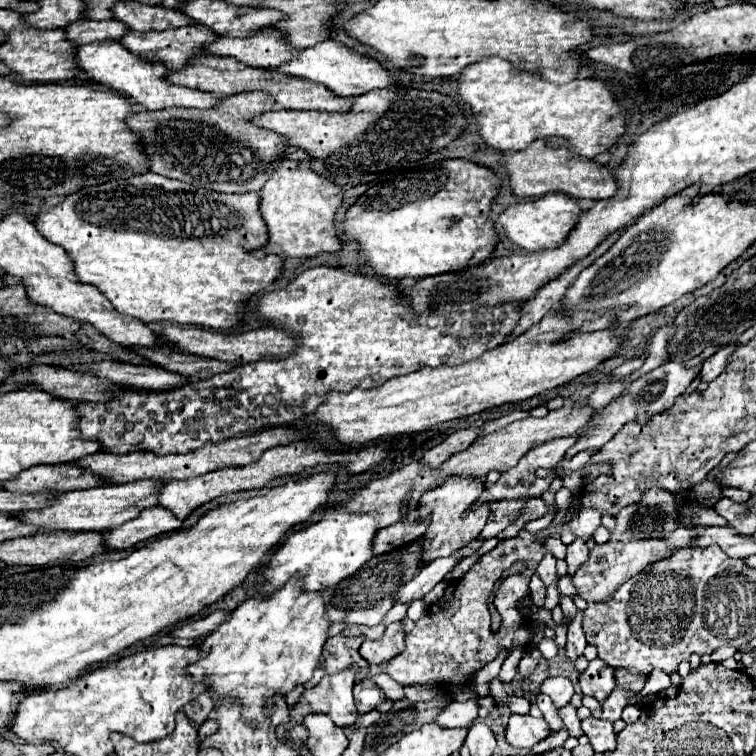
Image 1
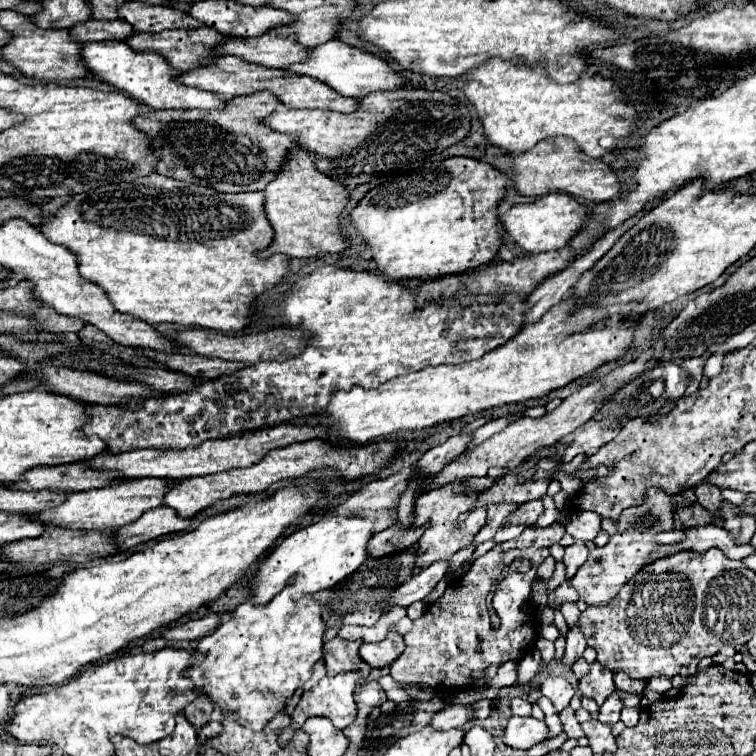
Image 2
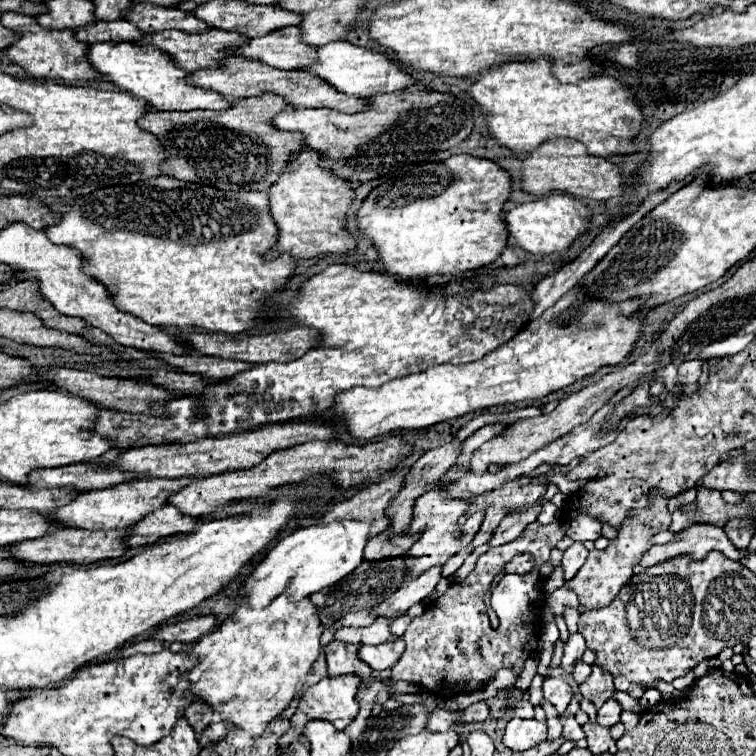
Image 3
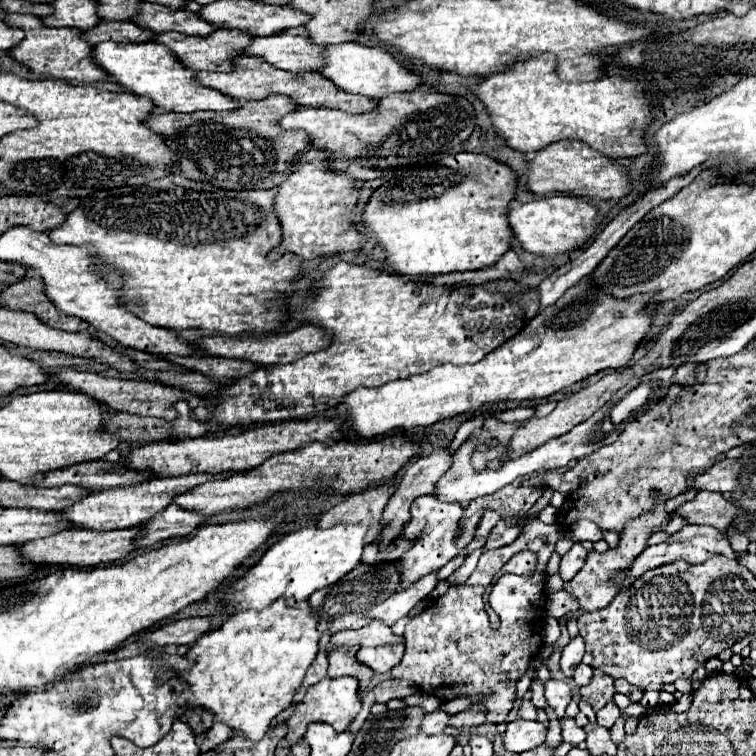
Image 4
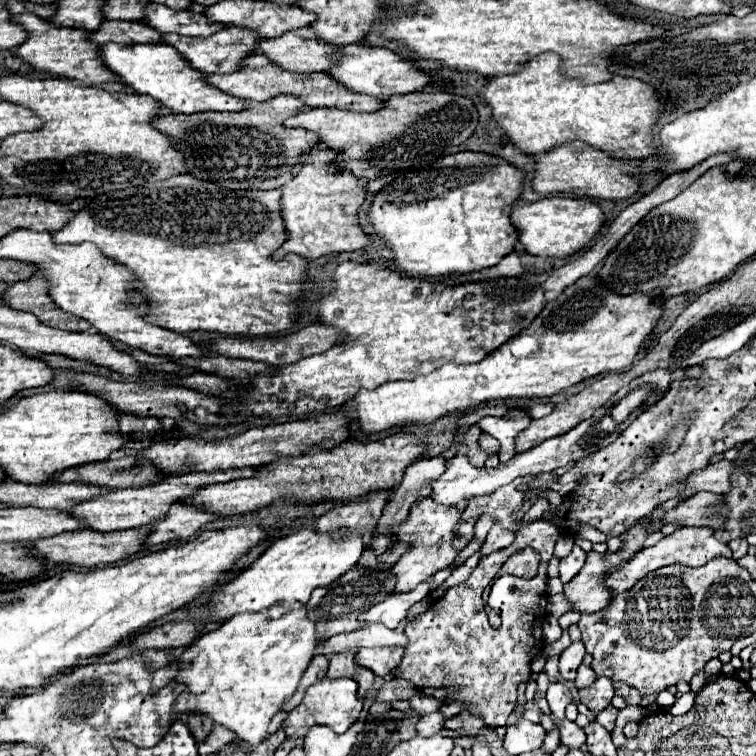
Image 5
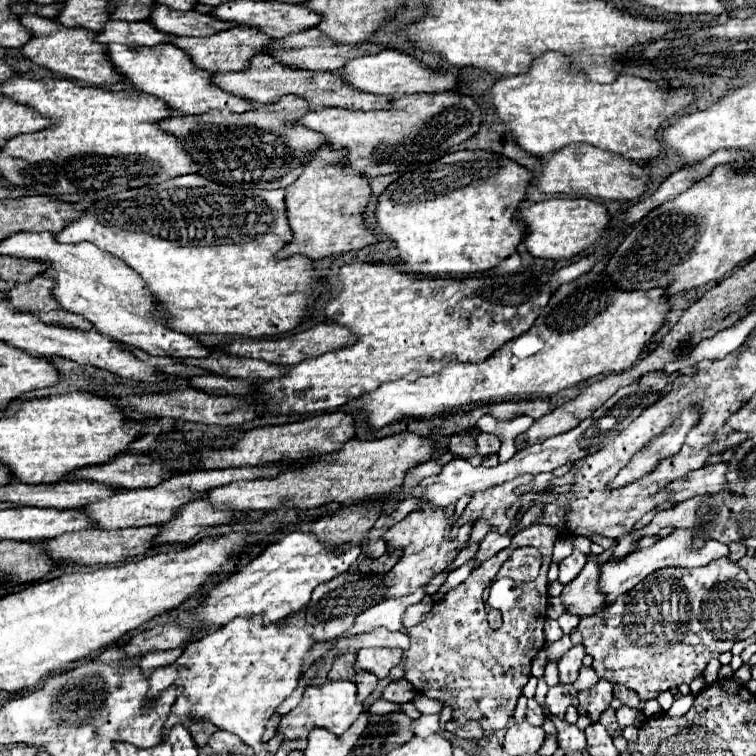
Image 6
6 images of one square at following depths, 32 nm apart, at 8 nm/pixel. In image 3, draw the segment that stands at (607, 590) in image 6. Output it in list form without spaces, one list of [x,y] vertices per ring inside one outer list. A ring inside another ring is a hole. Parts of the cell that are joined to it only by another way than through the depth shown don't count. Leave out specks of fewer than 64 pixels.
[[[692,524],[676,534],[676,538],[668,544],[652,546],[642,560],[634,566],[634,574],[642,574],[646,568],[672,560],[676,556],[688,556],[692,560],[704,560],[708,552],[722,552],[730,560],[740,560],[748,554],[748,550],[736,550],[728,540],[726,532],[718,526],[710,524]]]

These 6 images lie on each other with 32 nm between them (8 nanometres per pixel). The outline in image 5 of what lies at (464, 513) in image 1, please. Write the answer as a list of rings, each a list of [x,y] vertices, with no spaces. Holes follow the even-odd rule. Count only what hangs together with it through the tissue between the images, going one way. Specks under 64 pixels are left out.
[[[422,498],[418,504],[414,504],[410,510],[410,516],[402,524],[396,524],[390,530],[390,536],[396,542],[404,542],[410,546],[392,568],[396,576],[396,586],[392,594],[412,592],[420,582],[426,582],[432,574],[450,566],[458,556],[458,552],[472,540],[474,524],[476,520],[460,522],[460,512],[456,506],[442,506],[430,498]]]

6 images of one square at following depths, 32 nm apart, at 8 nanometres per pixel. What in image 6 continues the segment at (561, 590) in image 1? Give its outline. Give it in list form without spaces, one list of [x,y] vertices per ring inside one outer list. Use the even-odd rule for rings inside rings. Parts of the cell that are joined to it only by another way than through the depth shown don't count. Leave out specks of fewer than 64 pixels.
[[[550,598],[550,602],[548,602],[548,610],[546,610],[546,616],[552,618],[552,620],[556,620],[556,618],[560,618],[564,612],[566,612],[566,608],[564,608],[564,604],[560,602],[560,598]]]

